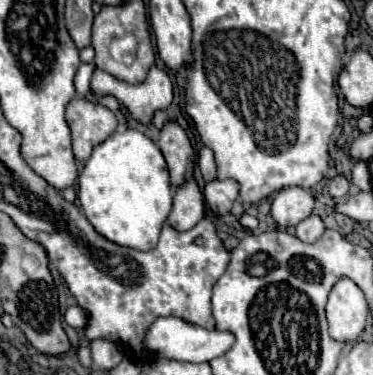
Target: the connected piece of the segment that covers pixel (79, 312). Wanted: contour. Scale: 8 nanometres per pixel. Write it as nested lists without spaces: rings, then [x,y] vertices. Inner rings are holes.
[[[80,305],[68,307],[64,319],[66,319],[66,323],[70,323],[70,327],[76,327],[76,329],[84,329],[84,323],[88,323],[88,315]]]

